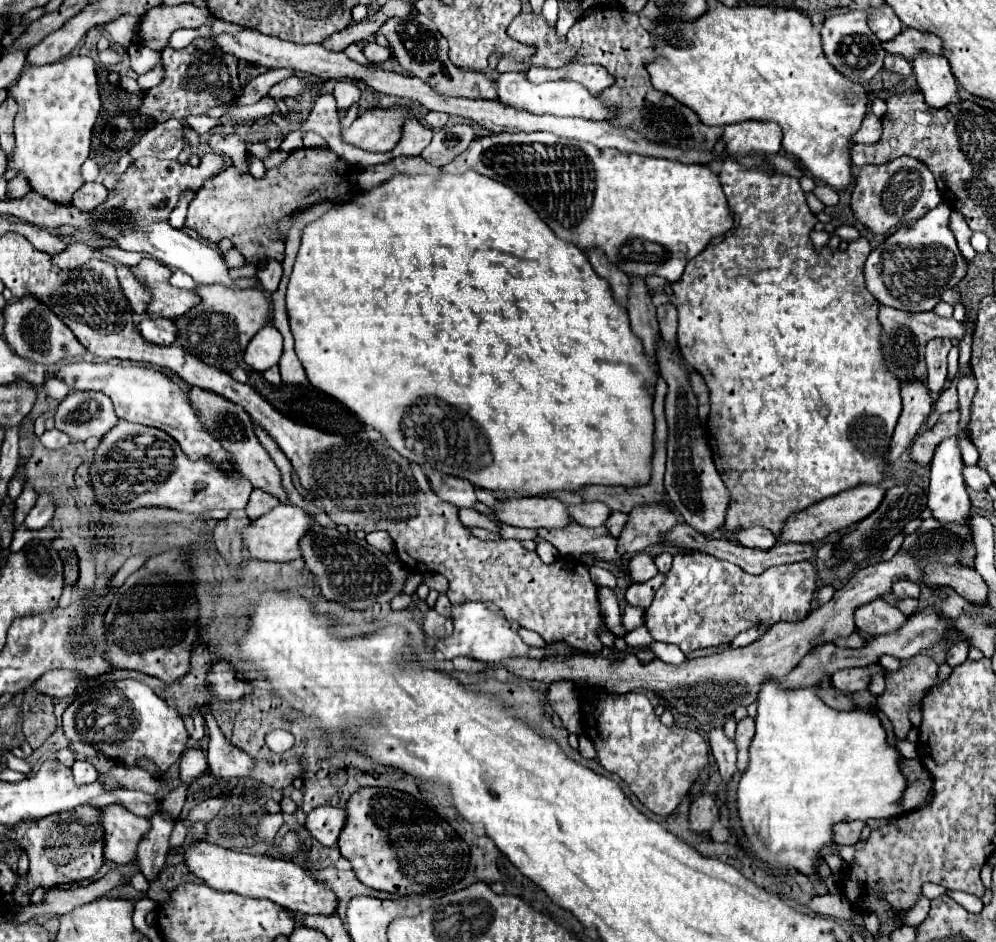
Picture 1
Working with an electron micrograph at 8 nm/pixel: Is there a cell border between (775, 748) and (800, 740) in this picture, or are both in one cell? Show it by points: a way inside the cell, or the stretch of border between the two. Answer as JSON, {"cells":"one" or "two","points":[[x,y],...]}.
{"cells":"one","points":[[787,744]]}

